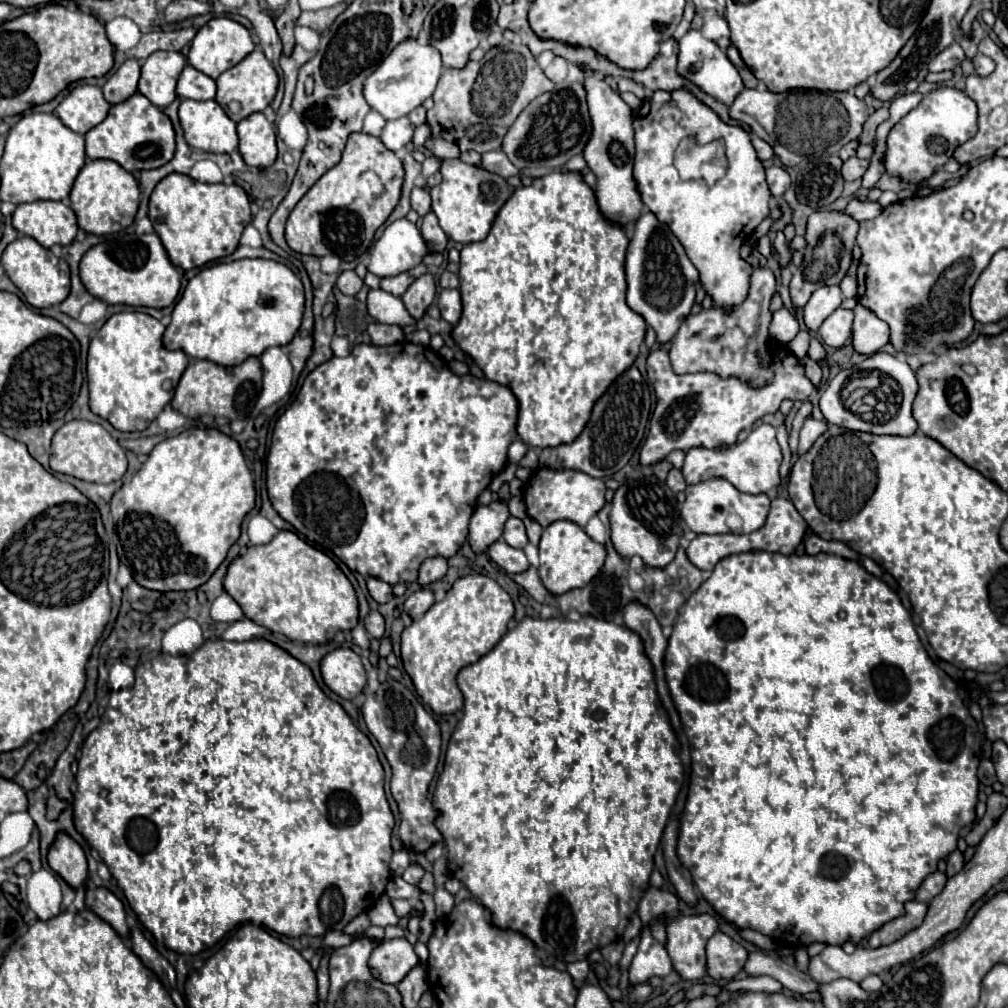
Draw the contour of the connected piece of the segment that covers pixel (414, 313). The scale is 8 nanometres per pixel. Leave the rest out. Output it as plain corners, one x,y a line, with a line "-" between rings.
424,274
402,294
402,302
414,320
420,320
426,314
428,306
434,302
434,288
434,278
430,274

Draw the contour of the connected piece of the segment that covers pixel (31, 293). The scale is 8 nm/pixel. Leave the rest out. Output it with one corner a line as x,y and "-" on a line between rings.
20,236
6,246
2,254
2,266
6,276
18,286
26,302
34,308
50,308
62,304
70,294
70,268
66,260
56,258
48,248
40,246
30,236

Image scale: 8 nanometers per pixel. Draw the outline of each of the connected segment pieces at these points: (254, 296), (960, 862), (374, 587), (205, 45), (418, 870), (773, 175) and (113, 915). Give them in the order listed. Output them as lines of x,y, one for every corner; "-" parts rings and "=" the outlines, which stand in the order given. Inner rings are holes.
262,258
218,262
188,282
162,342
168,350
182,350
192,358
232,368
270,346
286,346
298,332
302,312
304,286
288,266
=
954,850
950,856
948,856
948,868
946,868
946,874
948,876
954,876
962,870
964,866
964,854
960,850
=
368,578
368,580
366,580
366,586
368,586
370,596
372,596
376,602
380,602
380,604
390,602
390,600
394,598
394,596
392,596
392,586
386,584
386,582
382,582
382,580
=
212,18
208,24
204,24
200,30
198,30
198,34
196,34
196,38
192,40
192,44
190,44
190,52
188,52
188,62
196,68
196,70
200,70
200,72
204,72
206,76
210,76
210,78
218,78
222,72
226,72
228,68
232,68
232,66
236,66
238,62
242,62
250,52
254,52
254,42
252,42
252,38
250,38
250,32
242,26
242,24
238,24
238,22
234,22
234,20
230,20
230,18
=
410,865
406,868
406,872
402,874
402,878
404,878
406,882
413,882
410,884
416,885
424,875
424,872
425,870
420,865
-
414,879
416,880
414,881
=
782,166
766,168
766,180
768,180
772,196
776,198
780,198
790,188
790,174
=
88,888
86,890
86,906
102,920
106,920
122,938
130,940
130,930
124,918
122,902
106,888

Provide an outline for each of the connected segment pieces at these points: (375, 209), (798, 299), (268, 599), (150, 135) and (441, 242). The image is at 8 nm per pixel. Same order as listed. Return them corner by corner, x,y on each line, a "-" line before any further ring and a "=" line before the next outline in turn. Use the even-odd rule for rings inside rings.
352,134
342,152
342,160
330,168
296,204
286,222
286,242
298,254
310,256
328,256
334,254
344,262
358,260
366,248
372,244
374,232
388,220
392,210
396,208
402,194
402,160
388,150
380,138
370,134
=
814,212
808,218
808,248
804,252
804,262
800,268
796,268
792,282
790,282
790,296
794,310
806,306
806,300
810,300
812,292
820,286
834,286
840,284
844,278
850,262
852,262
852,246
856,244
856,232
858,222
846,216
844,212
=
280,530
272,542
264,546
250,546
244,556
238,556
228,566
224,588
244,610
246,618
276,634
284,634
292,642
326,644
336,636
336,632
352,630
358,624
358,598
346,574
330,556
312,548
290,530
=
134,94
128,100
114,104
104,122
92,128
86,134
86,156
92,160
114,160
124,170
154,170
162,164
168,164
174,156
176,142
174,142
174,128
170,118
154,106
146,96
=
426,214
420,226
422,238
428,244
428,254
436,254
436,252
444,252
444,246
448,244
448,236
442,232
438,218
434,214

